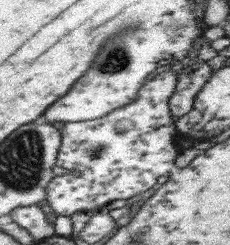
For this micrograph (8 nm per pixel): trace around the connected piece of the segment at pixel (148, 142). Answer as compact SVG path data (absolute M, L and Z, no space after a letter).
M164 68L164 71L158 71L155 78L143 84L138 91L138 97L132 103L114 109L100 119L62 123L61 145L56 165L64 167L68 173L54 176L48 183L47 197L43 206L59 216L71 216L80 212L93 213L95 210L104 209L114 200L128 200L148 191L152 185L156 185L158 177L172 177L174 173L178 173L180 169L174 164L174 159L181 150L174 137L179 131L169 110L169 99L176 89L176 83L178 72Z

